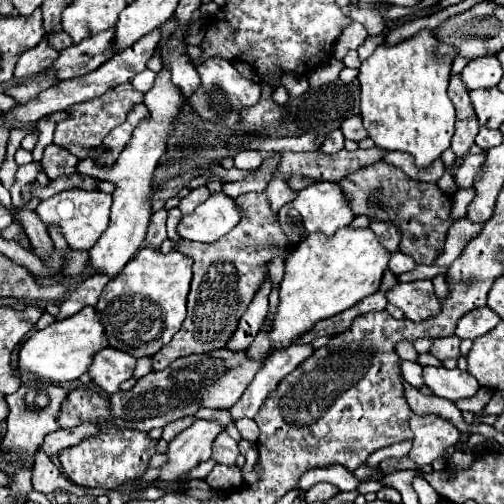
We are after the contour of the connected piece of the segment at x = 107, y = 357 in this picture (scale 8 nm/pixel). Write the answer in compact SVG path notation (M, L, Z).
M103 349L95 355L93 365L89 367L89 375L105 393L117 393L119 385L133 375L137 359L119 349Z

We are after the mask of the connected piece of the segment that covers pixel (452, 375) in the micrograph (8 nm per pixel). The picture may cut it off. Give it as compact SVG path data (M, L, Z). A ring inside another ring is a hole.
M425 367L423 369L425 385L437 395L449 401L469 399L479 391L479 383L473 375L461 369L445 369L445 367Z

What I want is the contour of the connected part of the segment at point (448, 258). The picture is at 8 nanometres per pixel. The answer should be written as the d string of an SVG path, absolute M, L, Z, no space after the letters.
M463 217L463 219L457 219L457 221L451 225L449 233L447 233L445 249L443 249L443 253L437 257L435 265L445 265L445 267L449 267L449 265L461 255L461 251L465 249L465 245L467 245L473 237L477 237L477 235L481 233L483 225L485 225L485 223L471 223L471 221L467 221L465 217Z

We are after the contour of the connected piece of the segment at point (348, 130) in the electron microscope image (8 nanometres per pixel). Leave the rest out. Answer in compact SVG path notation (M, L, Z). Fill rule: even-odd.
M361 115L349 117L347 121L343 121L341 131L343 131L345 139L351 139L351 141L363 141L363 139L367 139L367 131L365 131L365 127L363 127Z

